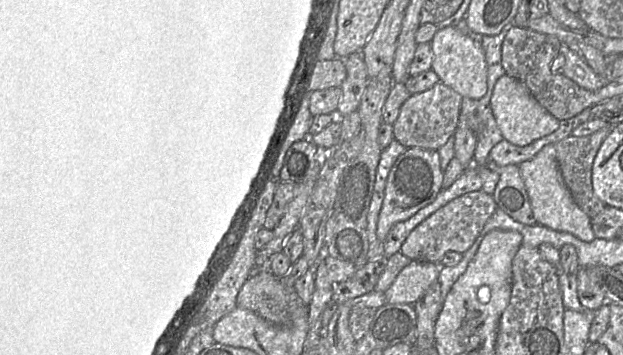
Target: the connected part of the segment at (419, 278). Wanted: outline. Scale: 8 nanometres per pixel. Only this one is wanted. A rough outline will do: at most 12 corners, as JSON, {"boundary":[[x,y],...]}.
{"boundary":[[412,262],[385,292],[415,304],[438,280],[438,264]]}

